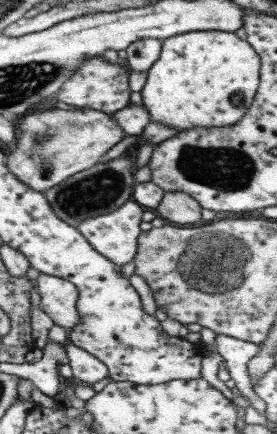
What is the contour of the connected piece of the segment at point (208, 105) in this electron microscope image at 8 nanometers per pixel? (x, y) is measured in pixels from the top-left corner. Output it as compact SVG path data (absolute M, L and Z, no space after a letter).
M190 31L162 41L159 59L148 70L148 78L141 90L142 103L152 121L168 127L188 131L196 127L230 127L244 117L251 106L260 83L260 59L256 50L235 32Z

